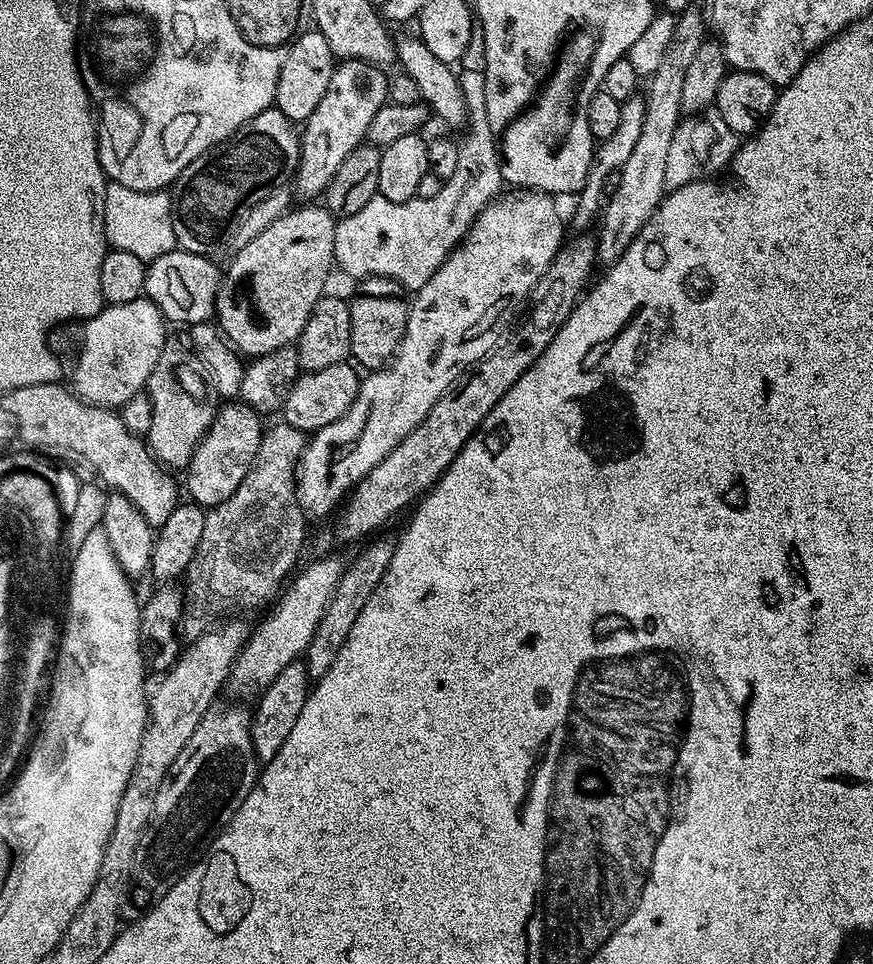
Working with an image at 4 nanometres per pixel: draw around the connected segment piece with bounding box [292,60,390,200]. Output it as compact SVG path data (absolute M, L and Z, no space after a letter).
M340 60L333 67L326 95L322 102L318 102L314 114L302 124L299 165L292 179L298 196L300 194L305 200L319 197L328 188L342 162L346 162L358 145L365 143L374 116L380 107L389 103L390 76L384 72L387 71L383 67L364 60Z

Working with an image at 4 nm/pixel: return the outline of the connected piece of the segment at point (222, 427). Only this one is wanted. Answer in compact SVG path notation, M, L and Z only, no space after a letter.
M228 402L228 404L217 411L208 428L208 432L200 439L200 445L194 450L192 461L189 462L186 475L188 475L188 496L191 503L200 505L207 510L216 508L234 490L238 490L242 478L246 478L246 470L254 462L258 454L262 427L260 428L261 417L253 408L249 408L243 402Z

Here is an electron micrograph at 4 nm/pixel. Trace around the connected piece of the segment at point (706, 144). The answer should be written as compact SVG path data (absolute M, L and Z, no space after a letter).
M708 110L701 115L681 119L667 155L666 189L681 188L695 180L706 180L723 173L731 164L737 147L736 132L722 122L719 112Z

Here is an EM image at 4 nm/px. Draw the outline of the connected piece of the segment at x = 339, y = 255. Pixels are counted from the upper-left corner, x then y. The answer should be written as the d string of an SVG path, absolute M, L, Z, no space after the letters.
M479 67L459 73L462 98L467 112L464 137L458 140L457 167L434 198L417 203L390 202L379 194L370 198L358 214L337 219L334 230L335 263L348 276L385 276L397 280L401 288L415 290L444 265L448 255L463 240L478 213L501 193L504 181L501 174L498 138L492 133L486 114L486 78Z

